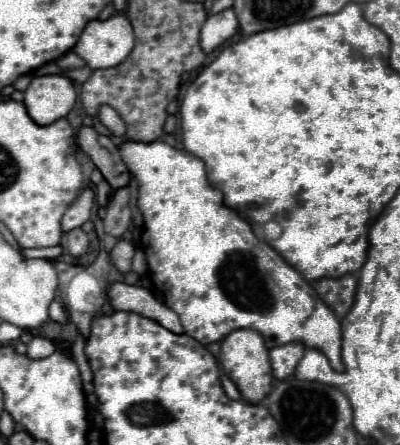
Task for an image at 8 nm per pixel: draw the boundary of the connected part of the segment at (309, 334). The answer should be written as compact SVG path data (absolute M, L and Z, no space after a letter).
M124 141L120 145L120 155L138 181L138 209L144 217L140 247L148 259L148 275L162 293L164 303L178 313L182 327L192 339L210 345L236 329L254 329L264 337L268 349L302 341L306 347L324 351L330 365L336 371L342 371L342 329L336 315L318 299L318 295L314 295L312 285L294 267L290 267L268 243L258 241L250 225L222 203L222 191L208 183L202 159L170 147L164 141Z

